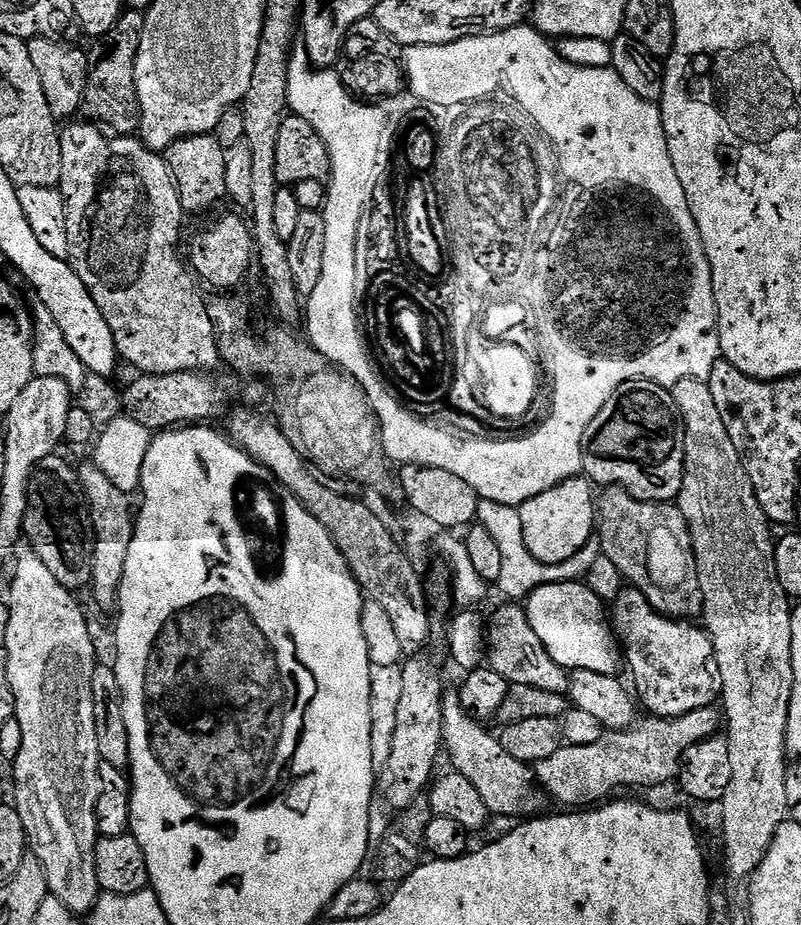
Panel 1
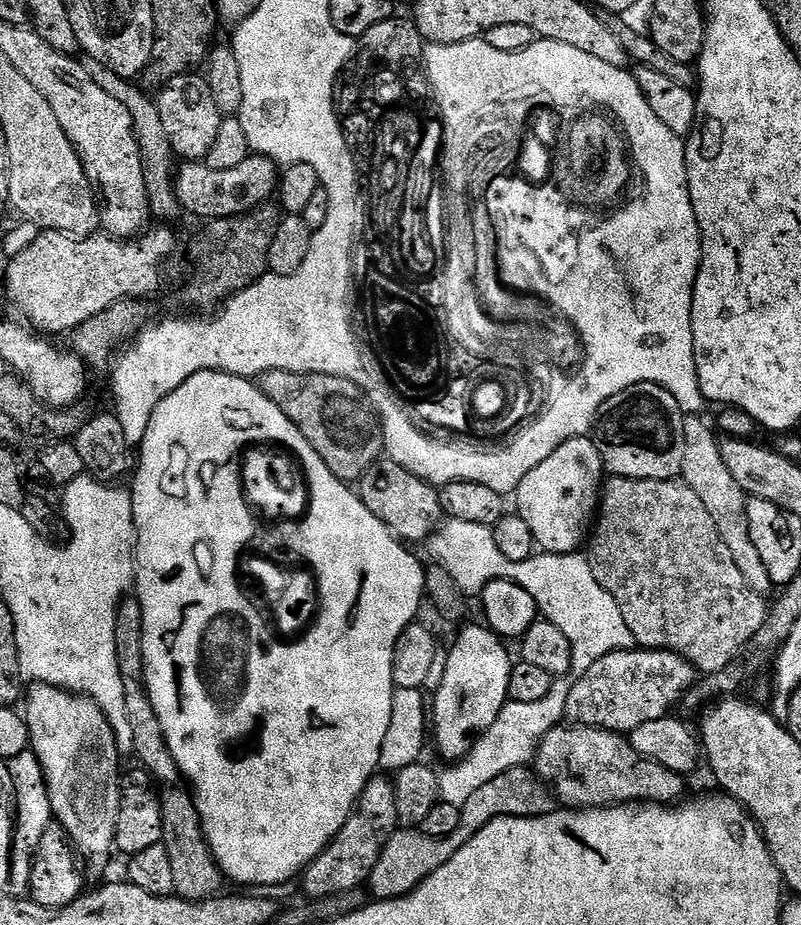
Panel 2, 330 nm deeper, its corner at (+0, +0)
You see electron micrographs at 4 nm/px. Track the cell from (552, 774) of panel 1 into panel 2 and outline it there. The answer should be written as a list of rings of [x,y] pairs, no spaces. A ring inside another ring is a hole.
[[[527,767],[506,770],[506,774],[498,774],[486,786],[474,790],[470,798],[460,808],[460,821],[458,830],[446,838],[430,838],[419,830],[397,830],[386,842],[374,870],[368,876],[367,887],[371,895],[377,901],[397,900],[403,896],[409,896],[415,888],[422,883],[438,866],[446,866],[478,830],[482,830],[492,820],[503,816],[517,816],[518,818],[530,818],[531,816],[546,816],[553,811],[554,800],[550,795],[550,789],[535,771]]]

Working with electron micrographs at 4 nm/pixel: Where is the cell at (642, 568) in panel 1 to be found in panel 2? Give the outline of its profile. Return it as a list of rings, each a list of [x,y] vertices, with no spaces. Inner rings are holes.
[[[609,475],[602,485],[598,515],[586,544],[586,555],[594,578],[598,578],[598,586],[602,586],[602,590],[606,590],[606,594],[610,594],[614,602],[618,602],[618,610],[622,610],[622,618],[626,618],[626,626],[630,626],[630,634],[635,638],[637,645],[641,648],[661,648],[678,654],[689,660],[697,673],[717,672],[726,667],[740,653],[742,646],[746,646],[746,642],[750,642],[750,638],[754,638],[754,634],[762,630],[762,622],[766,622],[768,617],[769,601],[751,588],[746,578],[742,578],[742,570],[734,566],[734,558],[730,550],[726,550],[726,542],[722,542],[718,534],[714,518],[710,518],[710,510],[706,510],[702,498],[698,498],[698,494],[694,494],[694,490],[690,490],[690,486],[685,484],[683,479],[639,480]]]

